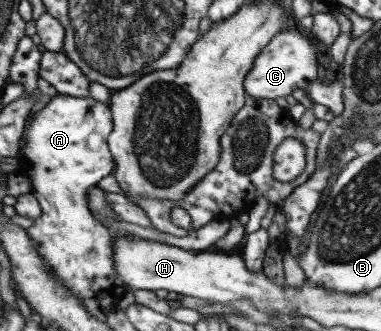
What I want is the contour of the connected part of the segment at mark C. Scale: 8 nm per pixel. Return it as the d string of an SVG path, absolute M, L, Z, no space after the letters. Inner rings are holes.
M296 26L276 34L254 58L254 66L246 73L243 89L246 96L255 99L285 98L296 89L305 90L310 82L318 78L318 49L313 40L303 35L301 27Z

